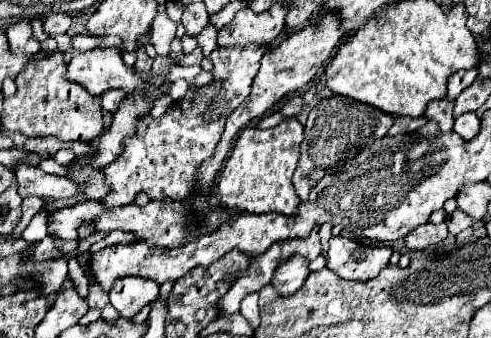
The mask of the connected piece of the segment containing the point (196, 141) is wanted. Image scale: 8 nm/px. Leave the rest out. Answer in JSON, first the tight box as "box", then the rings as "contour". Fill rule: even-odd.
{"box":[99,46,265,208],"contour":[[[249,46],[247,50],[215,48],[211,54],[213,82],[209,86],[189,88],[185,98],[175,102],[165,116],[157,120],[145,116],[137,122],[135,134],[123,140],[123,152],[103,168],[109,192],[99,204],[105,208],[125,206],[139,192],[145,192],[151,200],[187,198],[193,190],[197,168],[215,154],[227,114],[249,96],[251,82],[259,72],[259,60],[265,52],[265,46]]]}

